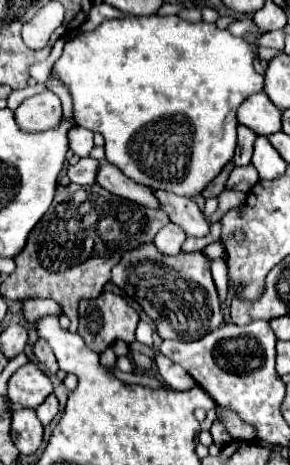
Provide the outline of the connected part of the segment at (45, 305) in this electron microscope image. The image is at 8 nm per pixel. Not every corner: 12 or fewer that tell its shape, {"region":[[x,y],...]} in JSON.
{"region":[[26,299],[22,313],[28,325],[64,309],[54,299]]}

